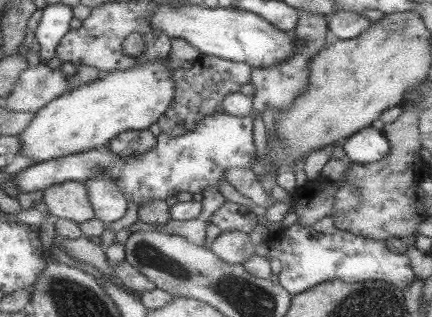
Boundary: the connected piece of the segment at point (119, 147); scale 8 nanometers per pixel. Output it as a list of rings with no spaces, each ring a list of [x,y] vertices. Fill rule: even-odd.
[[[148,129],[121,132],[107,145],[107,149],[118,157],[134,157],[134,155],[152,151],[157,146],[157,136]]]

